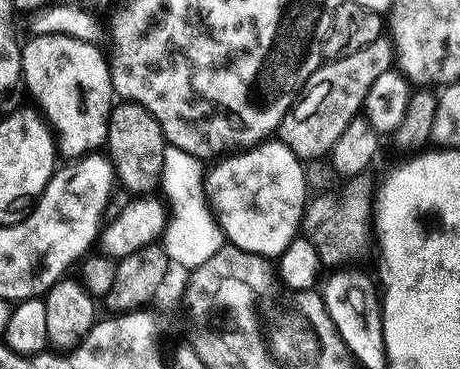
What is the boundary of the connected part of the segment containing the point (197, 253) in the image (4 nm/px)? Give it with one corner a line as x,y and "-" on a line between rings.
168,144
165,148
161,194
169,207
169,219
161,245
167,253
168,263
175,265
176,262
184,266
187,272
205,264
205,260
209,260
209,256
216,254
225,244
223,232
213,215
213,208
207,203
207,194
203,191
204,177
205,166
200,159
192,156
182,145

